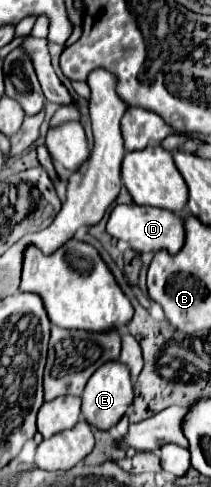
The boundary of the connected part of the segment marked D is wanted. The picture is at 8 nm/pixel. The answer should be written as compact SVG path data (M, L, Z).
M116 205L108 219L108 233L116 239L126 241L138 253L150 251L168 251L178 253L184 245L184 219L168 209L160 207L142 207L142 205Z

